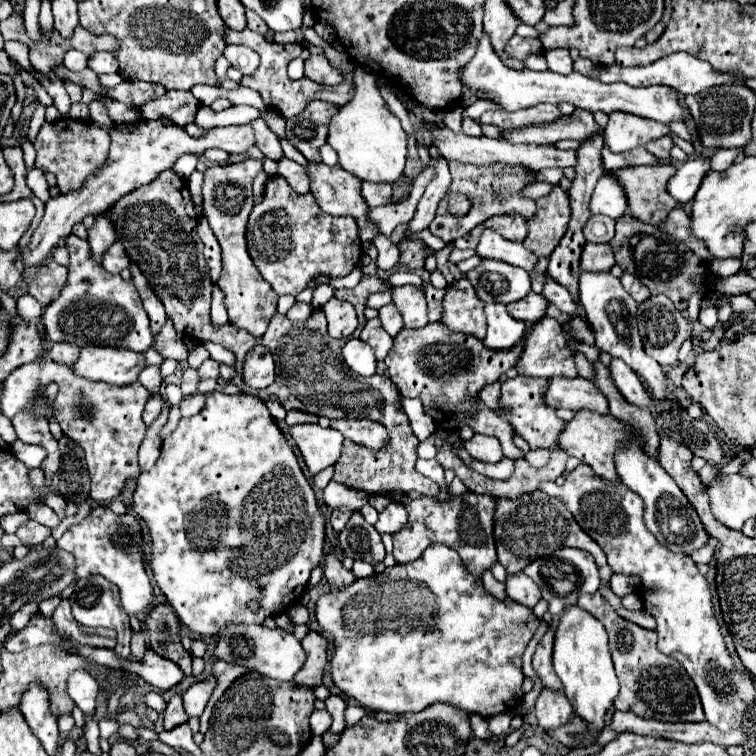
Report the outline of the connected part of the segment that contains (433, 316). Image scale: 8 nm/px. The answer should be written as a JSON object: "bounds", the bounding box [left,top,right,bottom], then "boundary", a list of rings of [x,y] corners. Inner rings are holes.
{"bounds":[421,269,446,322],"boundary":[[[425,269],[421,277],[424,278],[424,284],[426,284],[428,320],[430,320],[430,322],[438,322],[440,316],[442,316],[442,298],[444,298],[444,292],[446,292],[446,290],[436,290],[436,288],[430,284],[430,274]]]}

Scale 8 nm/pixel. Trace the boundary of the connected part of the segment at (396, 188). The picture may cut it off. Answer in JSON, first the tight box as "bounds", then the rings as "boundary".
{"bounds":[392,174,412,204],"boundary":[[[402,174],[400,180],[396,180],[396,182],[392,184],[392,202],[394,202],[394,204],[404,202],[404,200],[410,196],[410,190],[412,190],[412,180]]]}

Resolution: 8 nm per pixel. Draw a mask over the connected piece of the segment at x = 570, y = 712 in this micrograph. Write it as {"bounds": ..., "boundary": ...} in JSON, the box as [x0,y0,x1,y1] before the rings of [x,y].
{"bounds":[534,690,576,732],"boundary":[[[544,690],[536,700],[534,714],[538,718],[540,728],[546,732],[560,728],[562,724],[566,724],[576,716],[572,704],[568,704],[568,698],[562,692],[560,696],[556,696],[556,692],[544,692]]]}

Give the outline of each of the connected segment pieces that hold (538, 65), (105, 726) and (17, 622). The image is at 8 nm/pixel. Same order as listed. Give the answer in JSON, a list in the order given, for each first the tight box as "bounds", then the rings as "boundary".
[{"bounds":[524,54,548,70],"boundary":[[[532,54],[532,56],[528,56],[528,60],[524,60],[524,64],[530,70],[548,70],[544,54]]]},{"bounds":[98,718,120,739],"boundary":[[[105,718],[98,723],[100,736],[104,739],[108,739],[114,733],[116,733],[120,727],[120,724],[114,719]]]},{"bounds":[10,602,38,634],"boundary":[[[32,602],[32,604],[26,604],[24,608],[20,608],[12,618],[10,618],[10,634],[16,634],[18,630],[24,628],[24,624],[28,622],[28,618],[32,616],[32,612],[38,610],[38,604]]]}]

